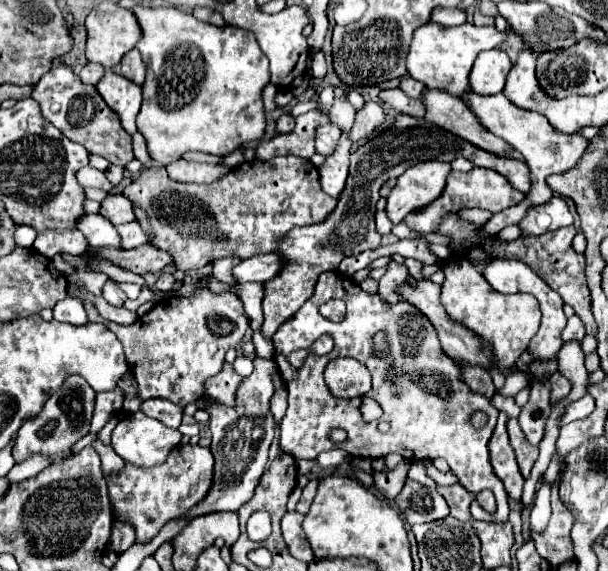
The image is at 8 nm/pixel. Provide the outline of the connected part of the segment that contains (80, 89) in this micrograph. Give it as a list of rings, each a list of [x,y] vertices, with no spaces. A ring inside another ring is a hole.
[[[68,66],[52,68],[44,78],[34,86],[32,98],[40,104],[42,116],[52,122],[66,138],[82,144],[88,152],[104,156],[110,164],[126,166],[134,154],[132,154],[132,142],[130,134],[120,126],[120,120],[108,104],[98,94],[96,86],[84,84]]]

